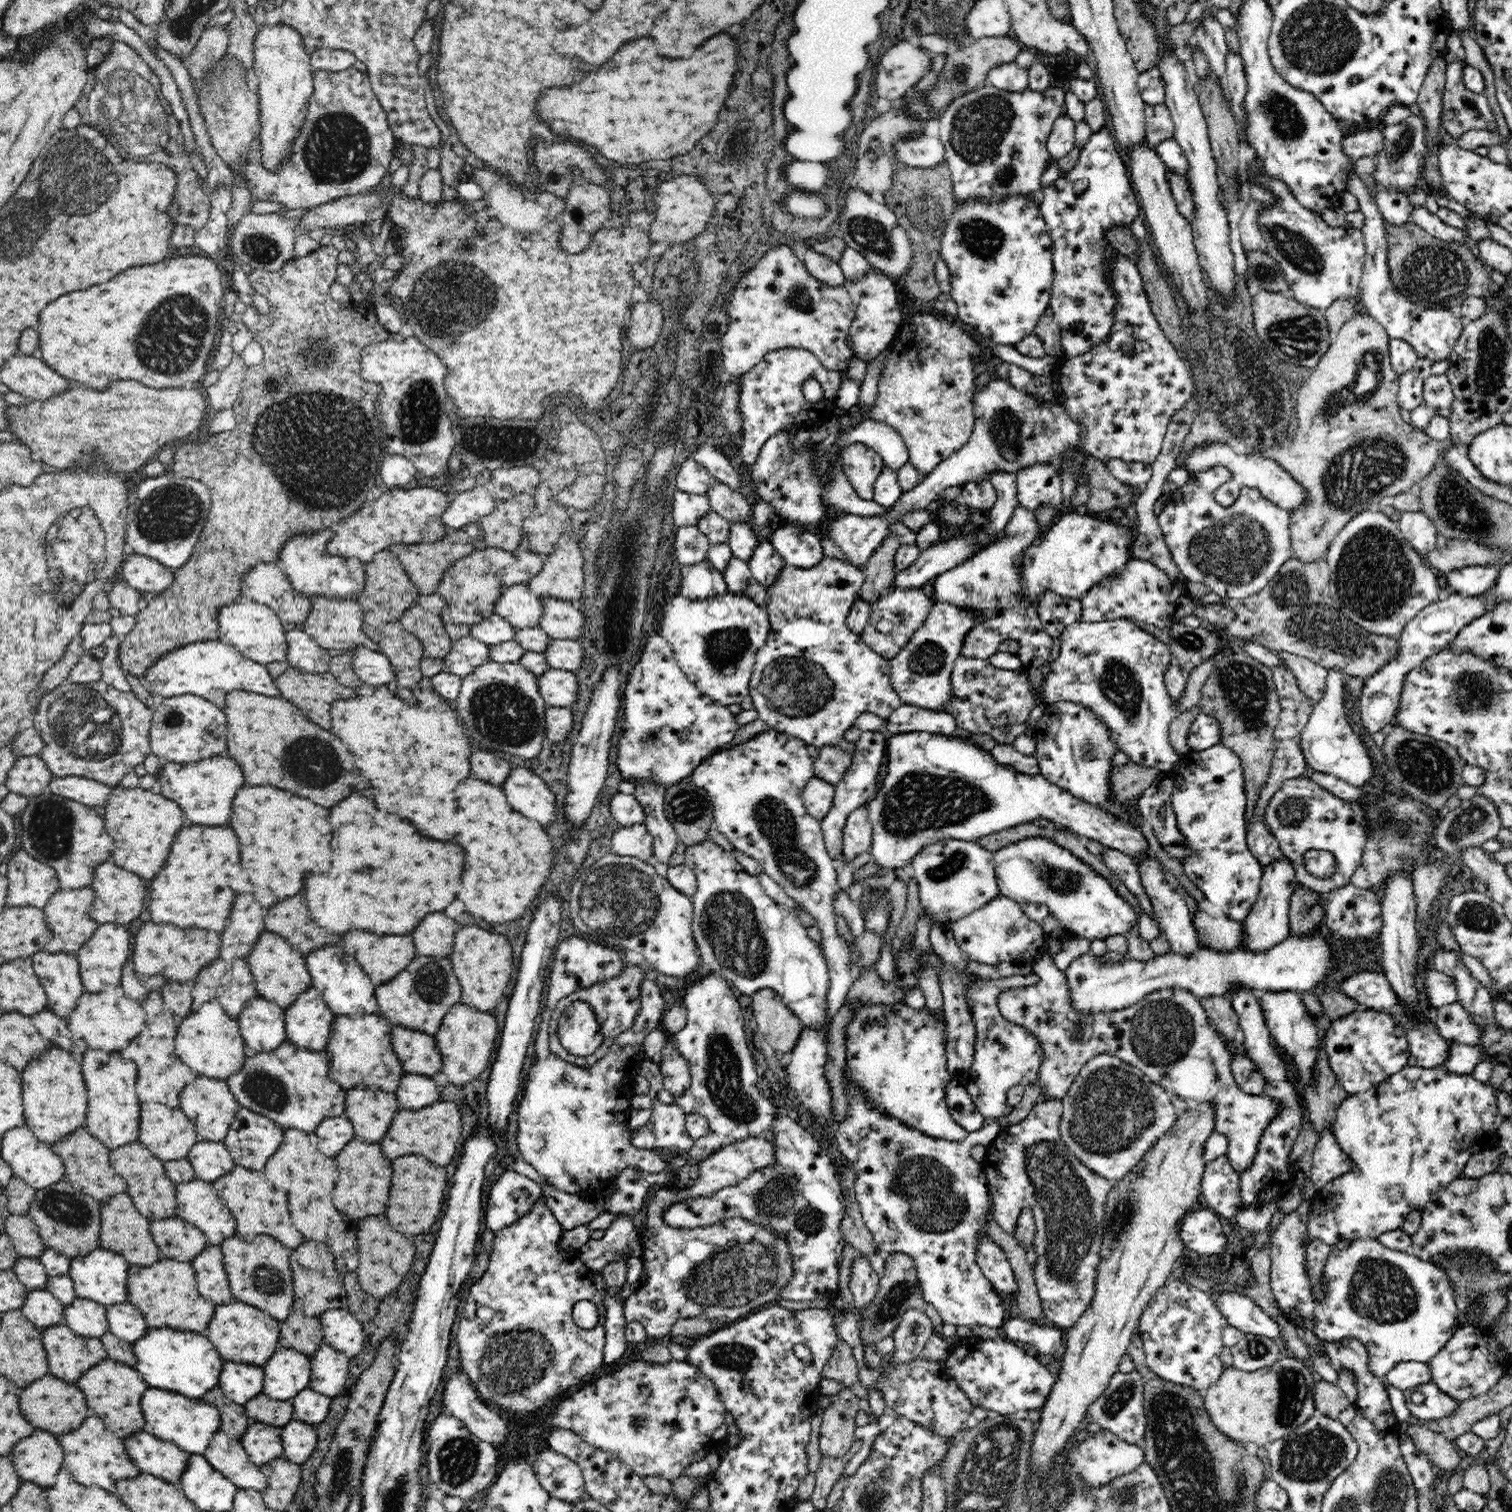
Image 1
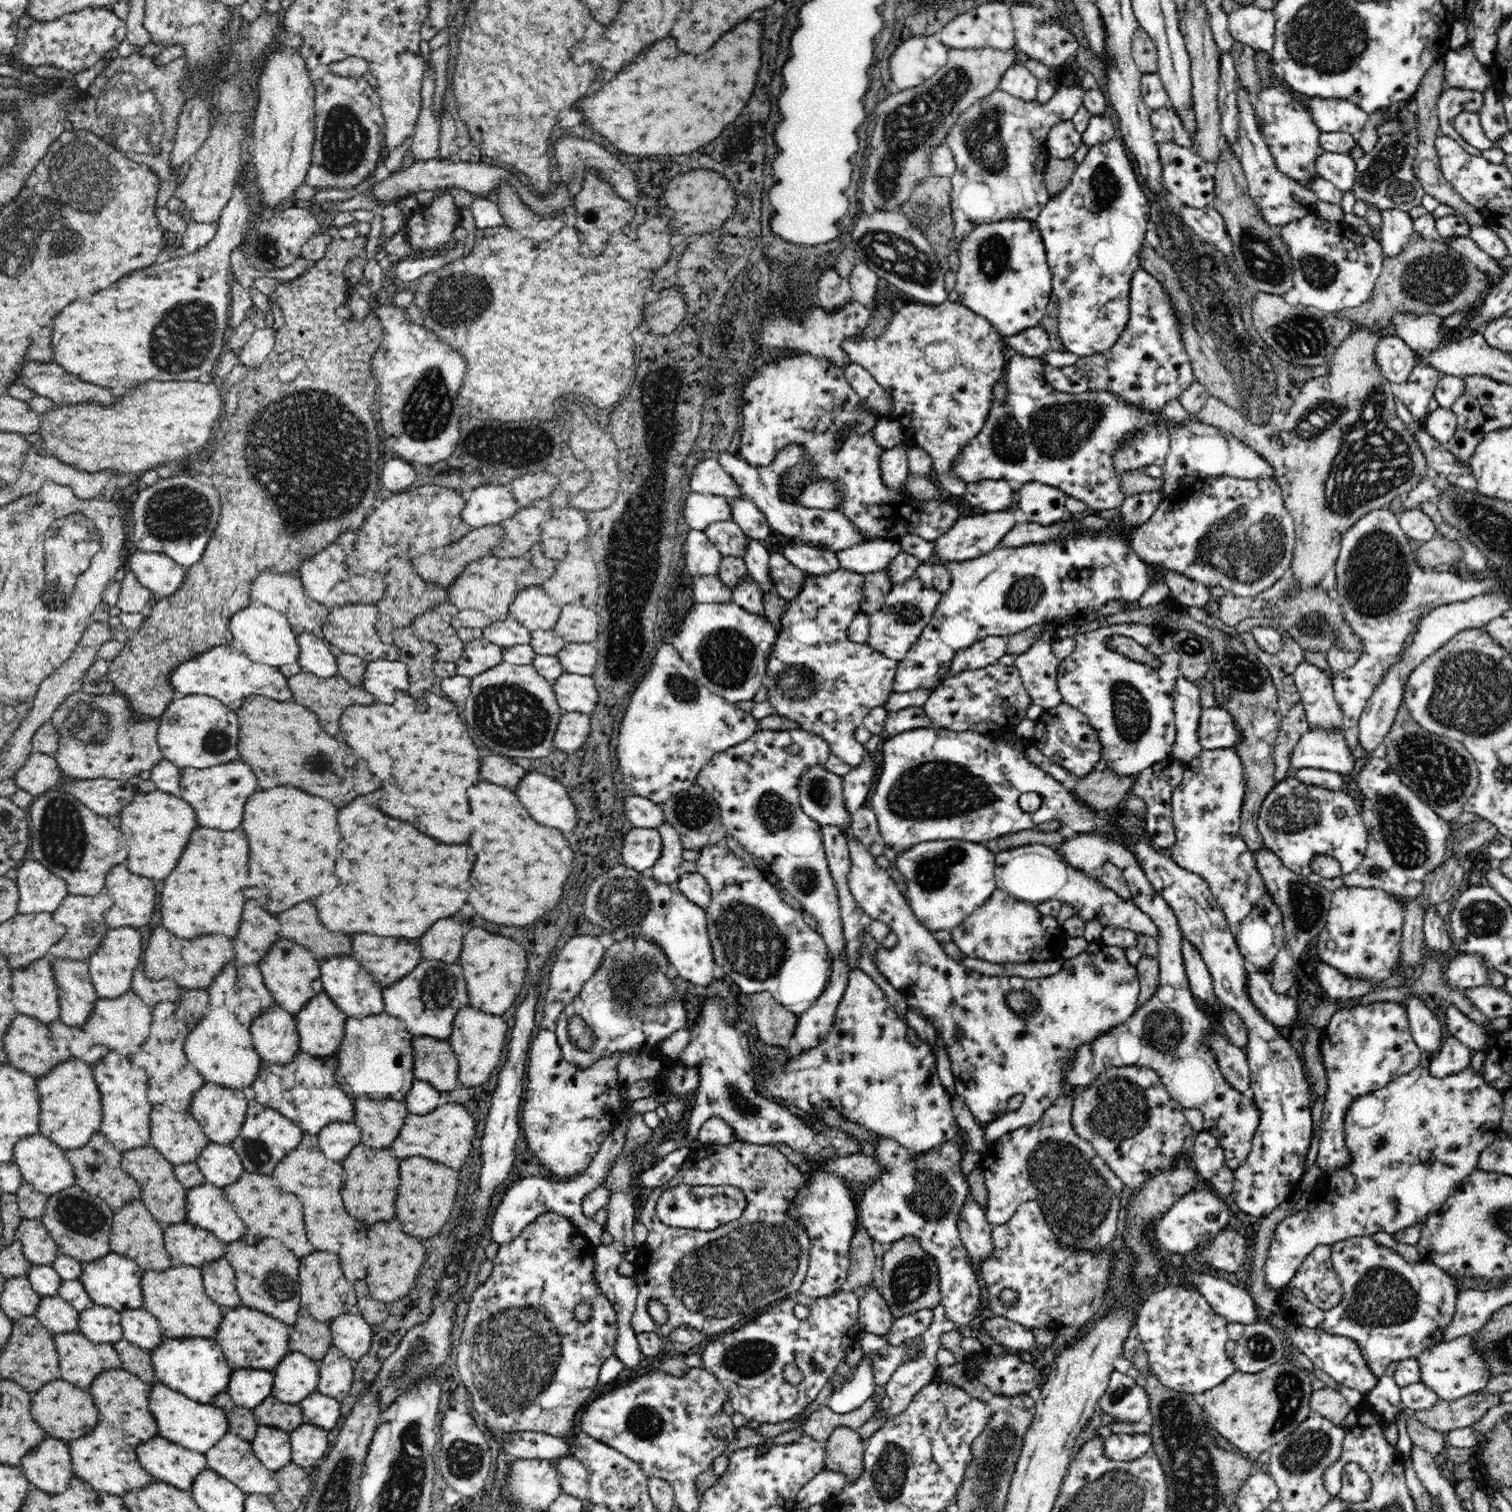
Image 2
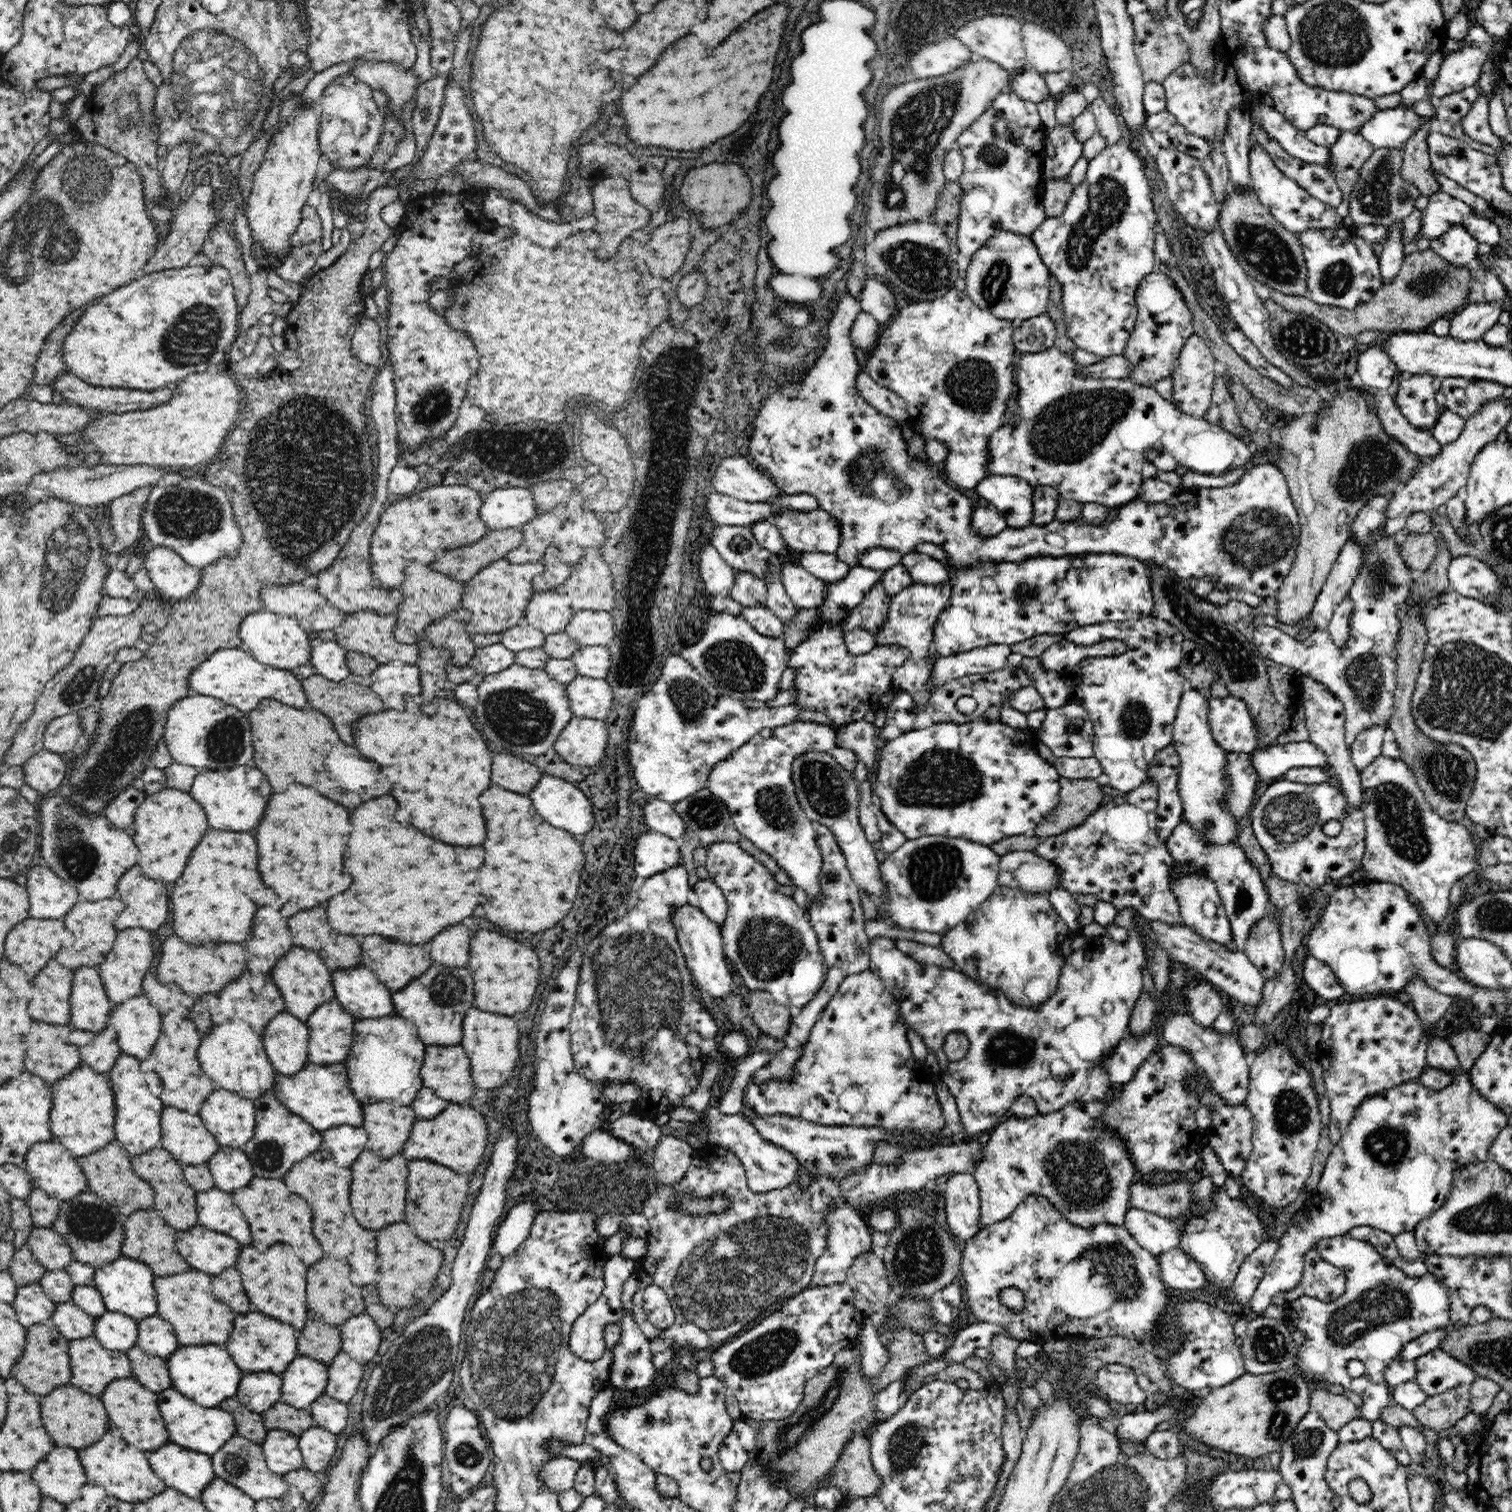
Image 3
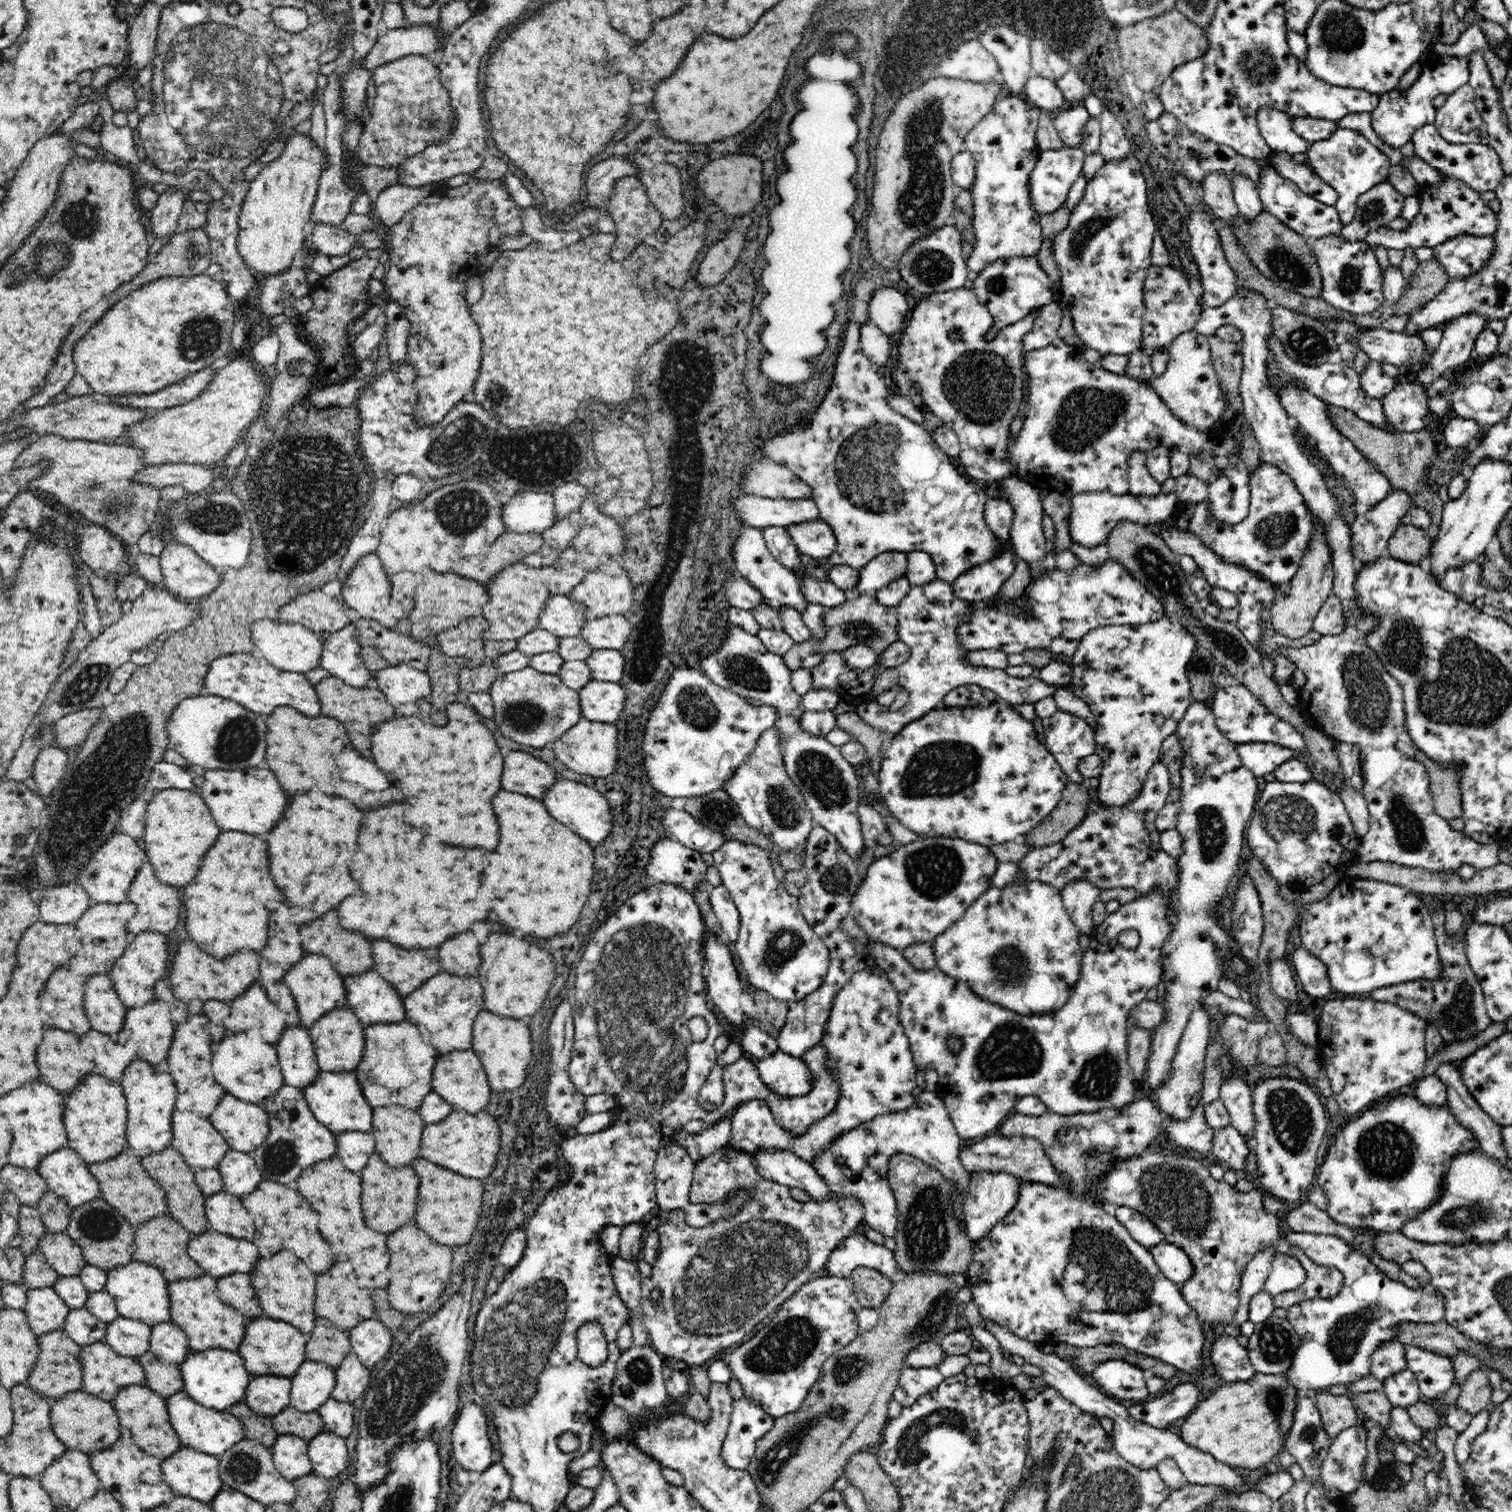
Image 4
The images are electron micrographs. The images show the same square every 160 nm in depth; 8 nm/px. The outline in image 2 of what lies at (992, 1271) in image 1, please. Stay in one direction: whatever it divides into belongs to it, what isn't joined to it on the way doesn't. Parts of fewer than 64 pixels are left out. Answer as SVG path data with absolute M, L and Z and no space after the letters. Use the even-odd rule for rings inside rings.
M970 1194L966 1195L965 1208L960 1212L957 1227L960 1231L960 1240L974 1264L988 1259L989 1254L993 1253L991 1232L994 1226L987 1221L984 1209Z

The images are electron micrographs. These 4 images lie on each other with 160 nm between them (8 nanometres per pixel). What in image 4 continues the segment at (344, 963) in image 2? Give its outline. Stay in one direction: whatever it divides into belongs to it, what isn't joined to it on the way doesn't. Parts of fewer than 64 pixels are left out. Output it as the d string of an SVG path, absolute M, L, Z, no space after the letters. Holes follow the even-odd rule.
M376 970L344 975L347 1005L364 1026L407 1021L403 998Z

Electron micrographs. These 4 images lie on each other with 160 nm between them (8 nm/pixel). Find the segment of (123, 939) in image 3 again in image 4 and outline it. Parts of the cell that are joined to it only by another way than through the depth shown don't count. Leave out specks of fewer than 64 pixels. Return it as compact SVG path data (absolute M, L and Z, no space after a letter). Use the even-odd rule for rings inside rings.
M146 931L131 936L122 956L114 962L112 970L107 975L124 1007L127 1009L144 1007L157 999L154 984L166 976L168 964L170 964L170 954L168 954L166 936L162 933Z

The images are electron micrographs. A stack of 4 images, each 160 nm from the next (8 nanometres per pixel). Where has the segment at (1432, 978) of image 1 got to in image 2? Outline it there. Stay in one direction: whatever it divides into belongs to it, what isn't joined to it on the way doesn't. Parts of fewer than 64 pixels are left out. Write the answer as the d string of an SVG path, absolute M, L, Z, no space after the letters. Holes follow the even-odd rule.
M1458 951L1458 956L1449 962L1444 976L1447 977L1446 982L1453 990L1468 990L1468 988L1484 986L1484 982L1490 976L1489 967L1491 966L1488 961L1478 957L1478 953Z

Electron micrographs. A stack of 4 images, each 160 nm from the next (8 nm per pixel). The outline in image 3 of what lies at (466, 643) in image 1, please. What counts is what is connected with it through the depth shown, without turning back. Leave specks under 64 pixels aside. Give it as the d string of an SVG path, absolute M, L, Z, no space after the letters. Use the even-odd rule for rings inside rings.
M502 643L475 648L475 652L469 657L468 666L474 668L478 674L498 673L515 664L515 652L508 650Z

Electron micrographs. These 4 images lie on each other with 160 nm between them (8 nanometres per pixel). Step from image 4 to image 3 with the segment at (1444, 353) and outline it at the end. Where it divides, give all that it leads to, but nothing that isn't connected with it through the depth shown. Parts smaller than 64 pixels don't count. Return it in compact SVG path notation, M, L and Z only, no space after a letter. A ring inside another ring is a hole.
M1467 302L1467 306L1450 321L1449 335L1452 338L1468 342L1482 339L1484 333L1498 323L1500 314L1504 311L1503 302Z

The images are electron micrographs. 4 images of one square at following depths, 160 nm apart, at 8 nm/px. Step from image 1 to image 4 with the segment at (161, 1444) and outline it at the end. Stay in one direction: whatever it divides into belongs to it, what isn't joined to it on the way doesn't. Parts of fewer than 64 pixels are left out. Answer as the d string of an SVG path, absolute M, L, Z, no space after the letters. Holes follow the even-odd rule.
M181 1447L162 1462L162 1479L176 1494L209 1505L224 1485L219 1475L219 1458Z

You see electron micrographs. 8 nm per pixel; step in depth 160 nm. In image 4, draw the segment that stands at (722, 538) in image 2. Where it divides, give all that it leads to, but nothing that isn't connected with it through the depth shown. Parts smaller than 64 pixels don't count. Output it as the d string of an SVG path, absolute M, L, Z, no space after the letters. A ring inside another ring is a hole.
M744 527L737 538L732 557L734 557L733 564L738 574L746 579L767 600L781 606L789 606L802 613L809 606L809 602L806 601L806 597L804 597L801 590L799 578L794 575L794 571L786 568L770 553L768 546L765 544L765 538L761 529Z

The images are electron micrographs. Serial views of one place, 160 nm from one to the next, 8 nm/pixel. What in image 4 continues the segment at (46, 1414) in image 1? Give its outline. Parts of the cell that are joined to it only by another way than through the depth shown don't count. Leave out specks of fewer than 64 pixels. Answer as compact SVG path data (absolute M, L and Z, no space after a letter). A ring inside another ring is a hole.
M82 1389L51 1401L50 1424L58 1440L64 1442L70 1450L82 1450L86 1454L106 1450L106 1446L112 1446L121 1434L120 1422L112 1402L106 1402Z

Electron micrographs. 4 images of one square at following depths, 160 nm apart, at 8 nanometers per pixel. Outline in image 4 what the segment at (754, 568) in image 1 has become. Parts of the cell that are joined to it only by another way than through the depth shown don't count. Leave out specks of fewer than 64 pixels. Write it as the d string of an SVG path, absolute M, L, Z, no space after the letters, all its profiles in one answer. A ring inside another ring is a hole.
M813 576L799 578L799 584L806 601L824 605L827 609L844 604L849 598L847 592L837 588L830 580L818 581Z

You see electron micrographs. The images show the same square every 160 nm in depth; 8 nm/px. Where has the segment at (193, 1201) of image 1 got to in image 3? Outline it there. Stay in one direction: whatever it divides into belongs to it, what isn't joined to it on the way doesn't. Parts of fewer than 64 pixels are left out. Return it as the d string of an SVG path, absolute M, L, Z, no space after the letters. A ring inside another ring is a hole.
M218 1188L196 1193L196 1214L200 1225L226 1234L241 1245L250 1245L249 1222L233 1200L233 1193Z

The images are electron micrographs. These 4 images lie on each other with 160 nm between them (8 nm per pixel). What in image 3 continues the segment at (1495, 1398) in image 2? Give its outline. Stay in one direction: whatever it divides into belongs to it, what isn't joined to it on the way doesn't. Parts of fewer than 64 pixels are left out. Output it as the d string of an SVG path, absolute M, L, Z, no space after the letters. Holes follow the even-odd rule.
M1458 1385L1439 1395L1430 1395L1412 1414L1421 1426L1435 1431L1445 1428L1453 1430L1454 1424L1466 1416L1469 1409L1470 1393L1468 1385Z

